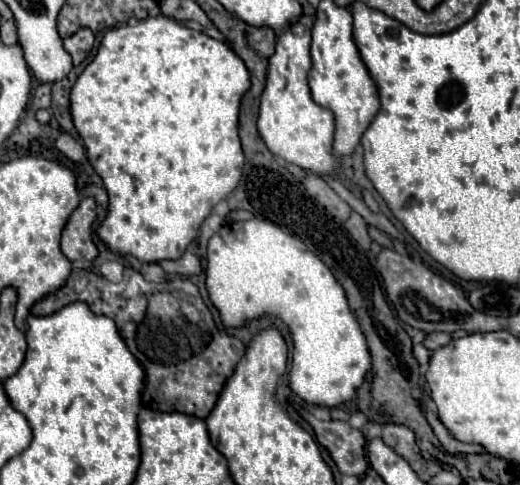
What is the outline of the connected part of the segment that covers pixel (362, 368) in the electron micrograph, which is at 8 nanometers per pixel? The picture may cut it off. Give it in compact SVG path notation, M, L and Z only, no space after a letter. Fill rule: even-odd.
M251 218L245 222L227 224L209 240L205 276L209 298L217 306L225 326L243 326L247 320L255 320L263 314L273 314L285 320L295 340L289 386L305 402L333 408L355 396L359 386L365 382L367 372L371 370L367 340L345 300L345 290L341 284L337 284L333 272L305 246L305 242L287 236L277 224L269 220Z

